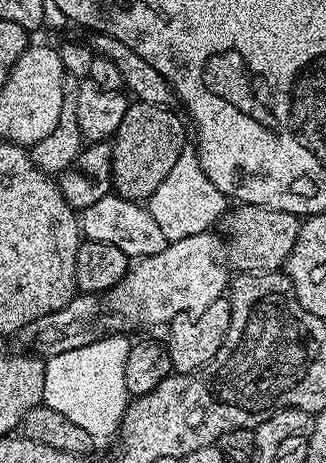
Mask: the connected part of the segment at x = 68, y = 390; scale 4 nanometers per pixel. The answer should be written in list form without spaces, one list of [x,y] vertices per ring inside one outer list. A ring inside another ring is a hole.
[[[109,335],[106,339],[94,338],[92,343],[79,349],[48,356],[43,377],[44,406],[56,409],[75,425],[87,429],[94,440],[116,436],[131,402],[125,377],[130,346],[130,340],[125,340],[123,336]]]

